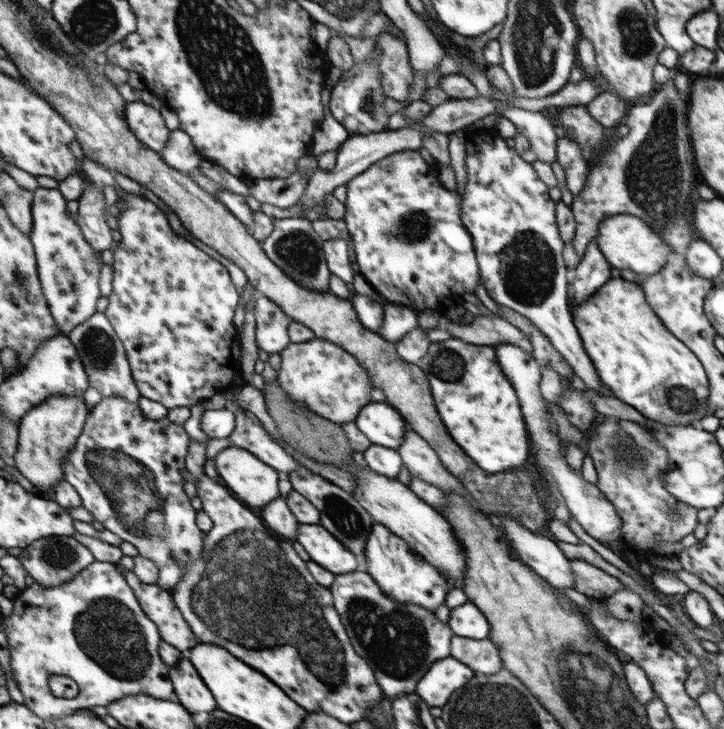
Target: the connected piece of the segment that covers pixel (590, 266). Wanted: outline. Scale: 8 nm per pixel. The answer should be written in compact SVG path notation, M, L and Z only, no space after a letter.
M592 239L587 246L585 255L571 274L570 284L574 286L576 293L574 294L575 299L572 299L569 307L578 308L578 304L584 304L584 301L587 301L598 288L604 286L611 279L612 268L613 266L598 250L596 239Z

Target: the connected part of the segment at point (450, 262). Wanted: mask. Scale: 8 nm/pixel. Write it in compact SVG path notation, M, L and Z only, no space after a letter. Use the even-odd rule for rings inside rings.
M404 149L371 164L343 187L348 195L343 220L352 237L349 245L359 272L390 303L400 302L402 290L414 298L414 302L422 302L430 308L434 302L432 298L440 300L452 294L474 293L481 280L472 238L461 222L463 200L456 191L450 192L440 184L438 172L430 168L431 164L422 158L418 150Z

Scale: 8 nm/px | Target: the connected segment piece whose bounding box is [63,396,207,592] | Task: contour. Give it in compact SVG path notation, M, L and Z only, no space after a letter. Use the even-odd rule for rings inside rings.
M104 396L100 403L92 409L87 419L87 426L84 427L83 434L79 436L75 449L66 458L63 464L65 480L68 481L78 492L83 500L81 506L84 506L92 516L102 522L106 530L117 534L123 541L131 542L140 555L149 558L158 567L159 577L156 584L160 588L169 588L172 592L176 592L179 582L183 578L183 569L191 560L200 560L203 554L203 546L207 538L207 532L200 530L196 524L197 510L192 506L192 496L188 496L188 476L184 476L184 469L188 468L188 452L192 452L192 432L188 432L188 428L184 428L184 424L176 424L167 416L160 420L152 420L146 416L137 404L124 400L120 396Z

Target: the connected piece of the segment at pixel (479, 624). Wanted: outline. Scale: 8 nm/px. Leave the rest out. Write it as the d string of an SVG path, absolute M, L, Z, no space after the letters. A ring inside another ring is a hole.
M469 600L455 608L451 608L449 627L456 636L482 640L489 635L490 625L479 608Z

